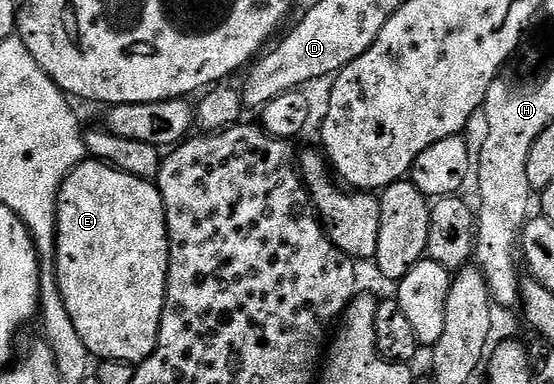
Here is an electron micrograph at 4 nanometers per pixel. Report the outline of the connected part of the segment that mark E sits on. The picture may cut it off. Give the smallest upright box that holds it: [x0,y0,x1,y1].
[56,158,168,365]

